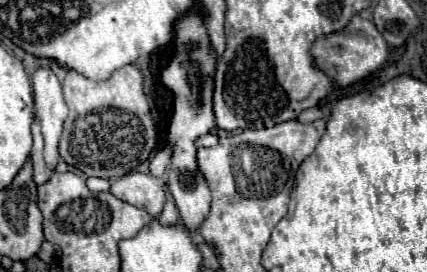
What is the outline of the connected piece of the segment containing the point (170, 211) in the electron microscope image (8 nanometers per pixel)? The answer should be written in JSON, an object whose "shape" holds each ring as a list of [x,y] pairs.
{"shape":[[[164,183],[164,191],[166,191],[166,203],[164,203],[164,209],[162,209],[162,213],[160,213],[160,221],[166,223],[166,225],[170,225],[170,223],[176,223],[176,221],[180,219],[180,213],[178,213],[178,209],[176,209],[174,197],[170,195],[166,183]]]}

